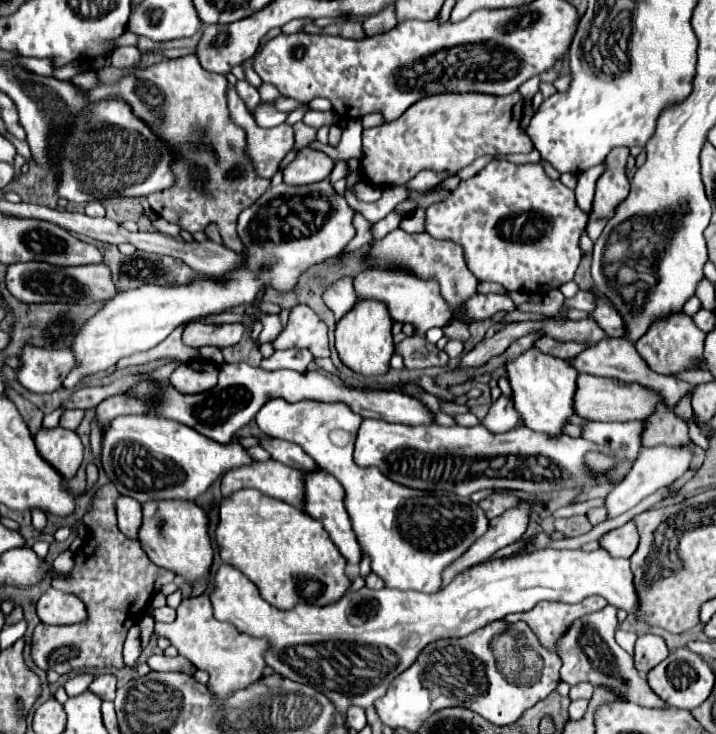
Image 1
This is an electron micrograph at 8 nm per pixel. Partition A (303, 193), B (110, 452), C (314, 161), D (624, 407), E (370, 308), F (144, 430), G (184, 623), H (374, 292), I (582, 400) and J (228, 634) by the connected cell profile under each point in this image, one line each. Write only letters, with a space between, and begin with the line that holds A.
A
B F
C
D I
E
G J
H

